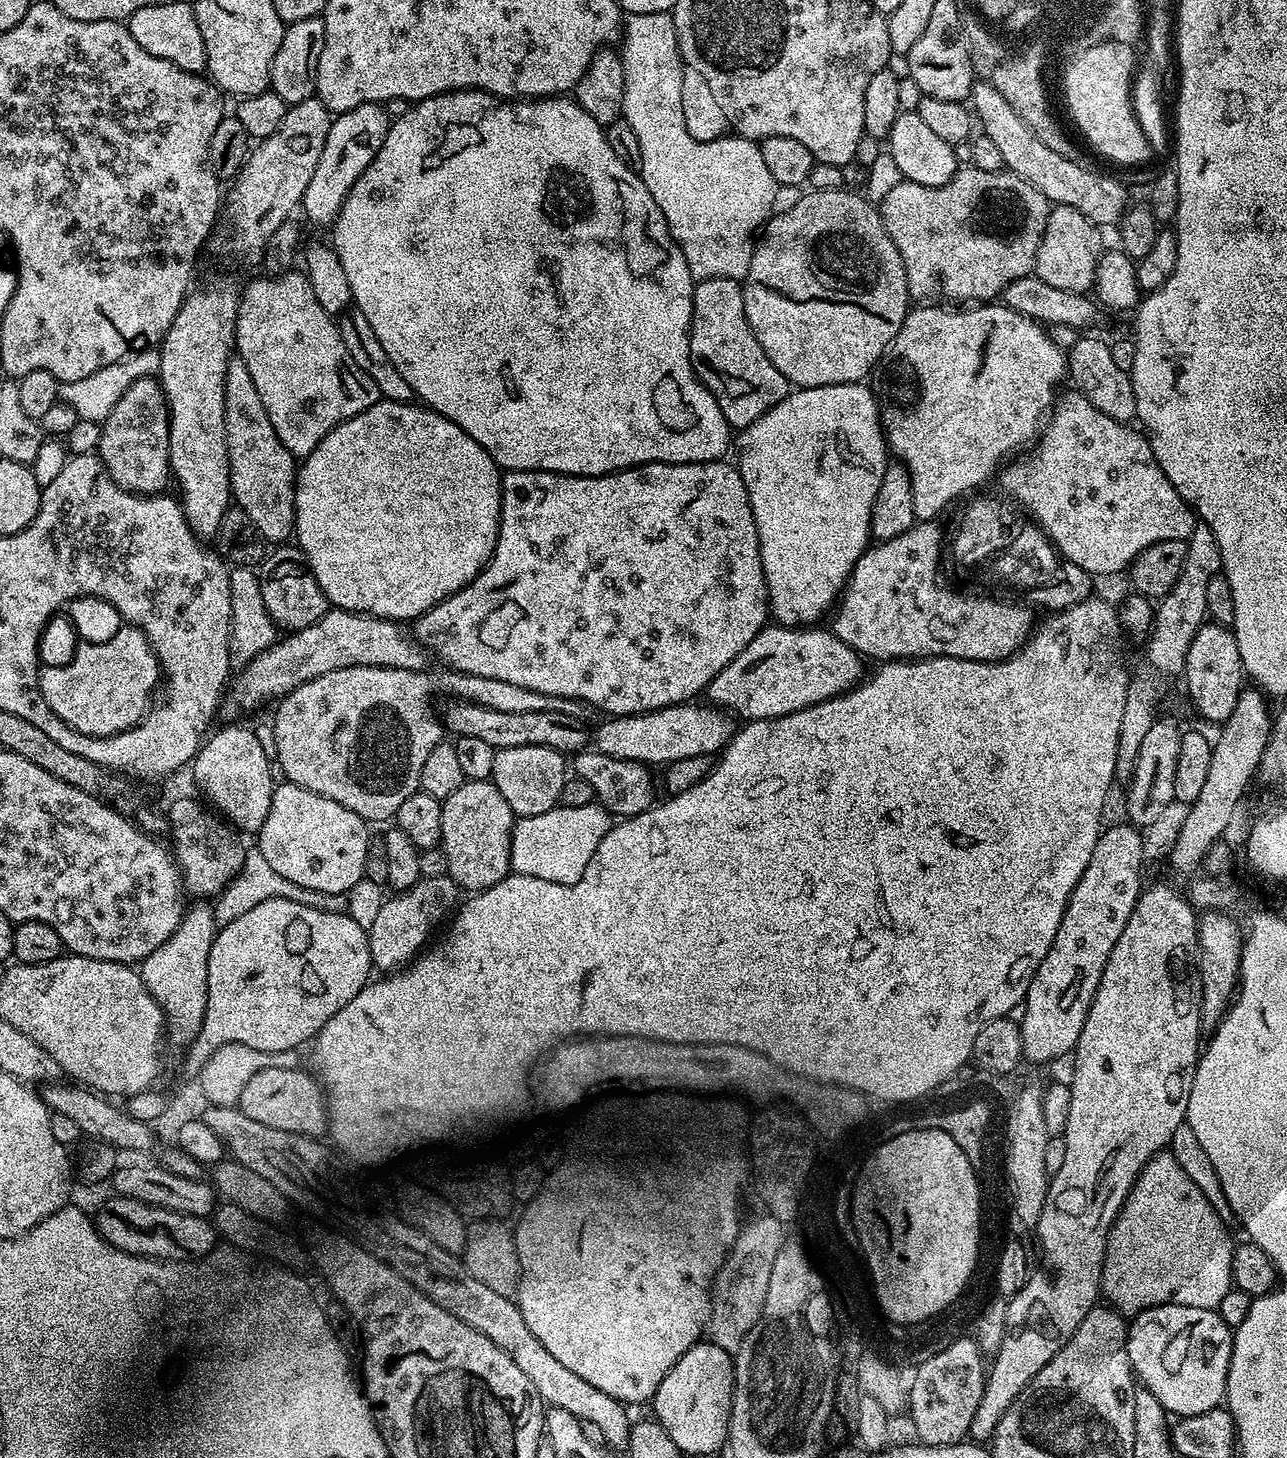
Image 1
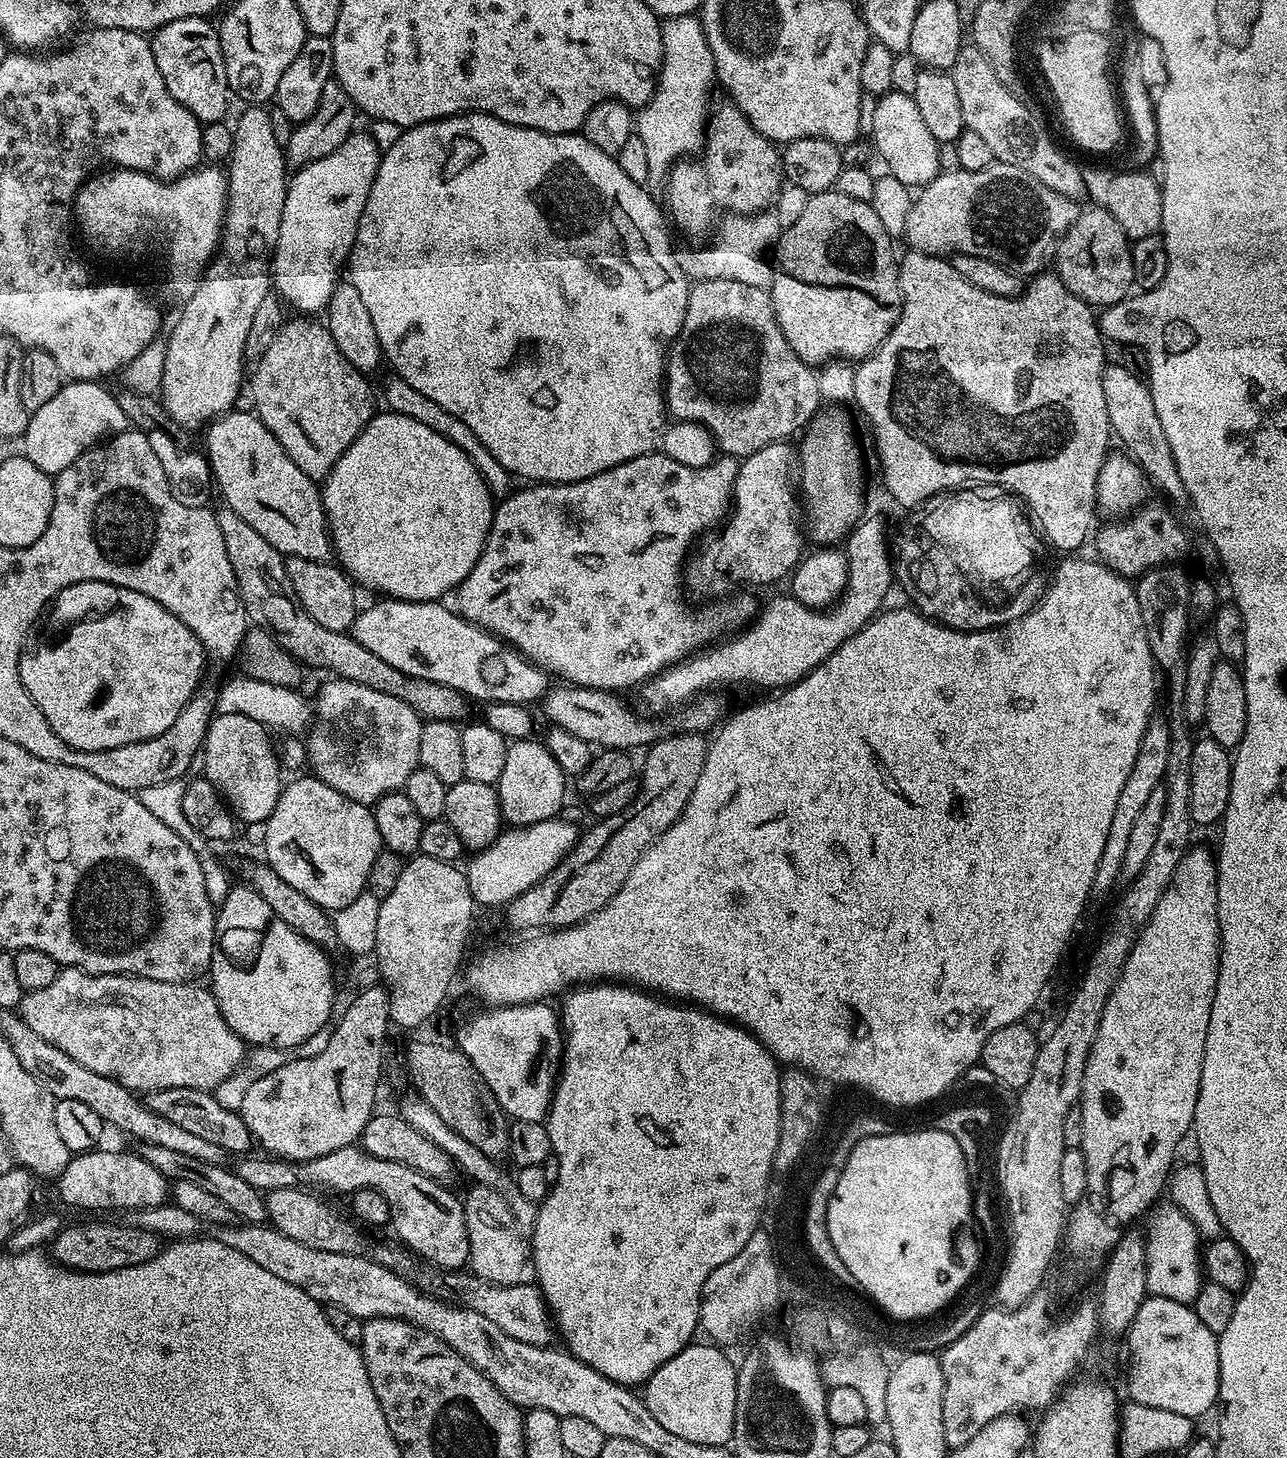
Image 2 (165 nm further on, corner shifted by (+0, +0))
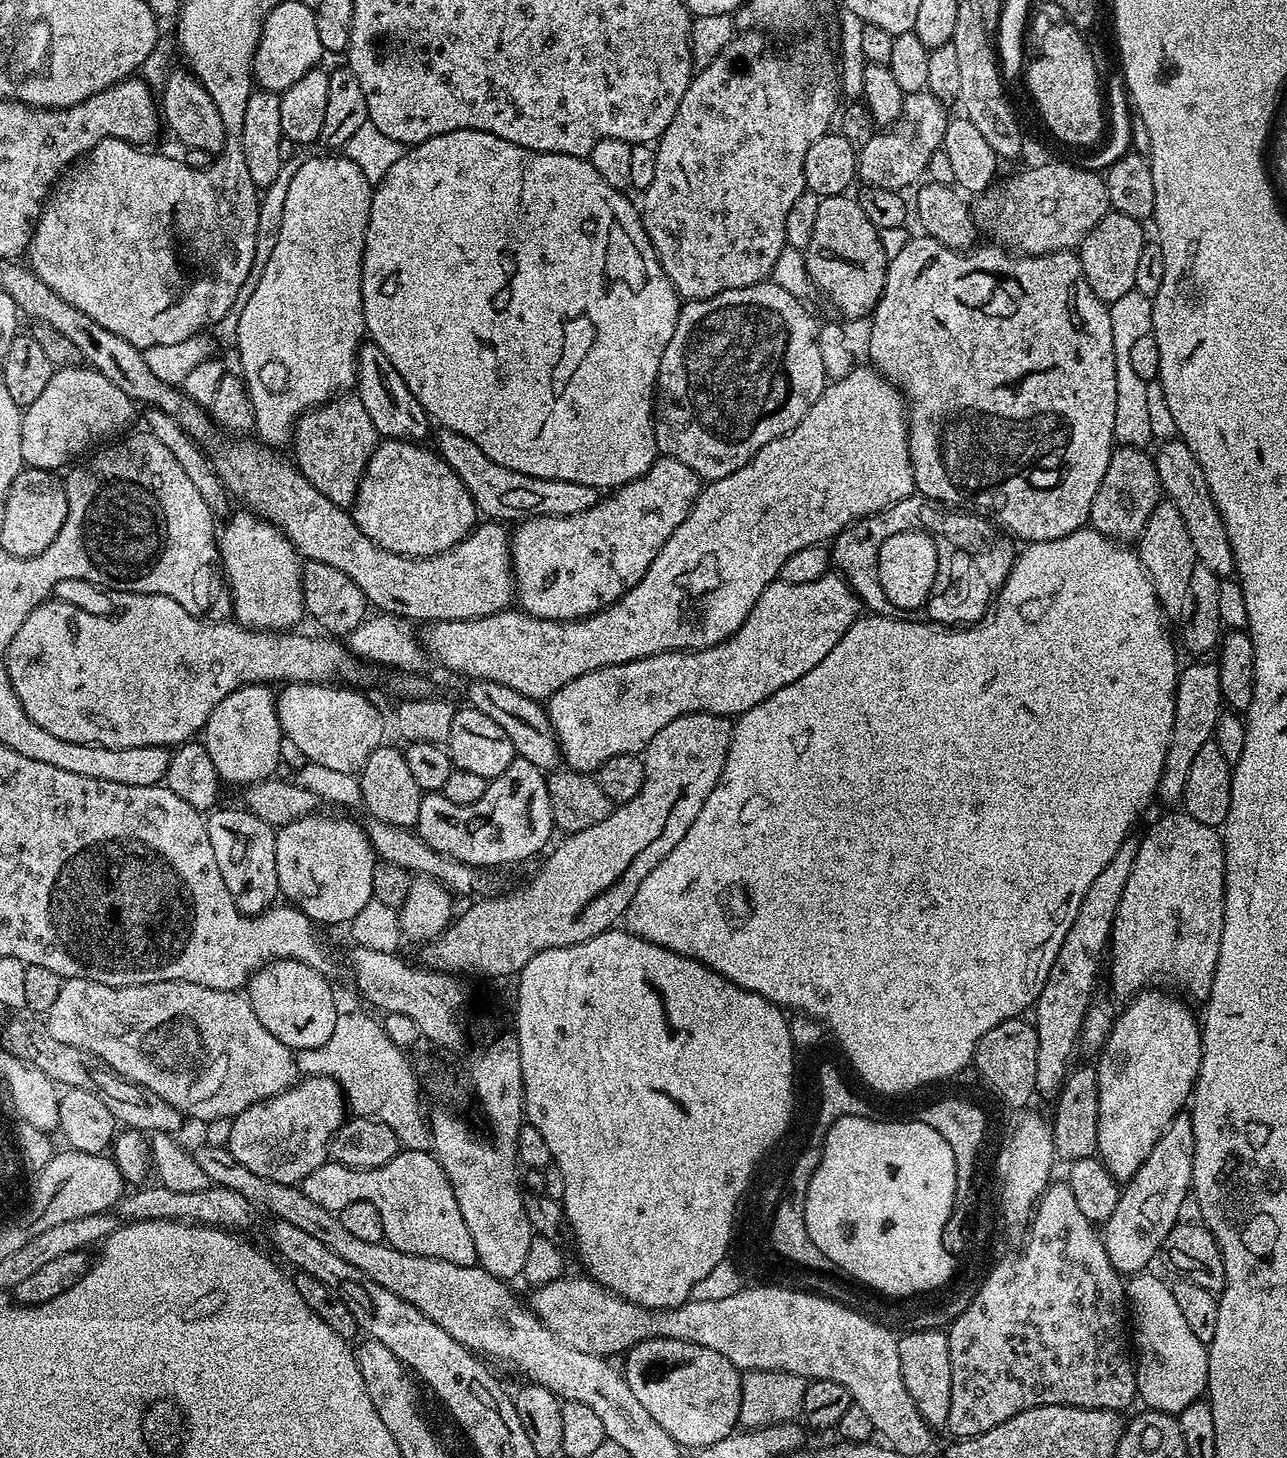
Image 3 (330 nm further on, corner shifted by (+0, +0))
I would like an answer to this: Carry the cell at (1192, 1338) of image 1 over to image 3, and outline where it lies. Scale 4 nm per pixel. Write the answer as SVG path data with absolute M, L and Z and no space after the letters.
M1148 1270L1137 1272L1129 1275L1126 1280L1126 1300L1130 1305L1130 1320L1134 1325L1136 1390L1139 1399L1144 1399L1145 1409L1178 1414L1205 1395L1208 1387L1208 1345L1198 1342L1198 1338L1190 1330L1190 1325L1185 1322L1178 1302L1174 1302L1169 1281L1159 1280L1150 1273Z

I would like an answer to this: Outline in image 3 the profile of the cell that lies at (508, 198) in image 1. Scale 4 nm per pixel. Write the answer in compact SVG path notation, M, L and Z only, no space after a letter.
M454 130L450 134L438 134L421 144L411 145L390 166L390 174L375 185L372 194L372 205L370 206L370 218L368 219L368 229L364 235L364 257L362 258L362 306L364 307L364 327L371 343L378 346L378 350L386 353L386 358L390 358L390 363L394 365L394 370L402 374L402 382L418 398L418 402L428 411L429 417L433 421L437 420L440 428L449 428L474 442L486 458L494 458L498 466L510 466L510 470L518 470L518 474L530 474L534 478L554 478L562 482L582 482L582 486L590 486L597 490L611 490L621 488L634 478L646 474L650 466L658 458L656 447L656 435L652 429L654 419L654 393L656 391L656 375L662 362L662 354L674 338L674 326L678 322L678 314L682 307L682 301L677 296L670 278L662 270L660 260L656 256L654 246L644 229L642 212L627 200L625 193L619 188L610 186L598 170L594 170L591 159L583 156L571 156L570 154L554 154L553 152L535 152L526 150L514 142L506 142L506 138L498 138L489 132L482 130Z

